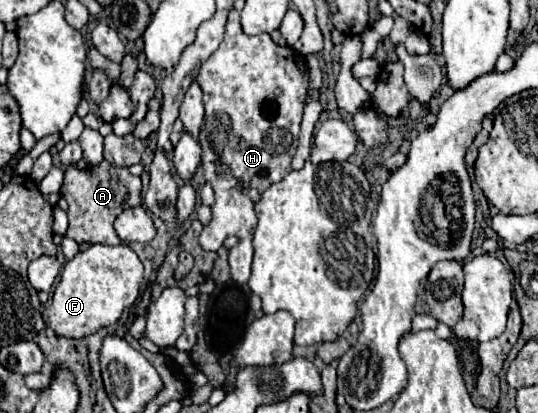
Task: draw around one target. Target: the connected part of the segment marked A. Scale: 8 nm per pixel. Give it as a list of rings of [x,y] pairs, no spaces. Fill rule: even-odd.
[[[101,162],[99,166],[91,166],[87,170],[69,168],[65,170],[61,196],[69,202],[69,228],[65,236],[77,240],[77,244],[119,244],[113,222],[125,208],[141,204],[141,178],[133,176],[129,168],[115,168],[109,162]]]

